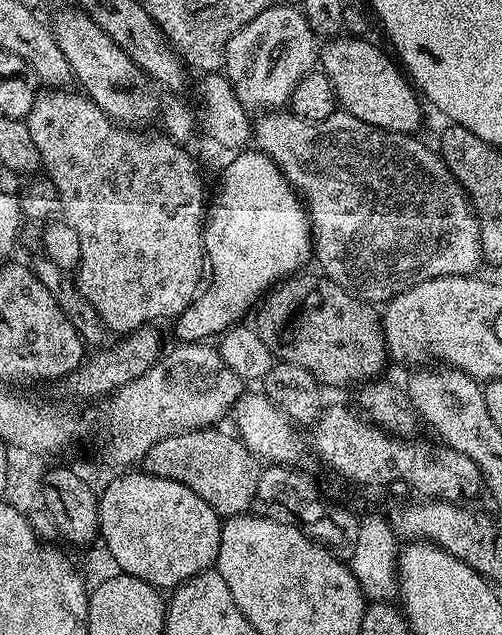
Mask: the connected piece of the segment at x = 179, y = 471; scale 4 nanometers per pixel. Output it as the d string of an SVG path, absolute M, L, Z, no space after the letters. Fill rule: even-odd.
M222 427L189 429L173 434L152 444L152 449L142 457L141 472L151 473L160 479L184 483L188 491L196 491L208 507L218 512L219 518L235 517L253 506L260 462L233 432L225 433Z

